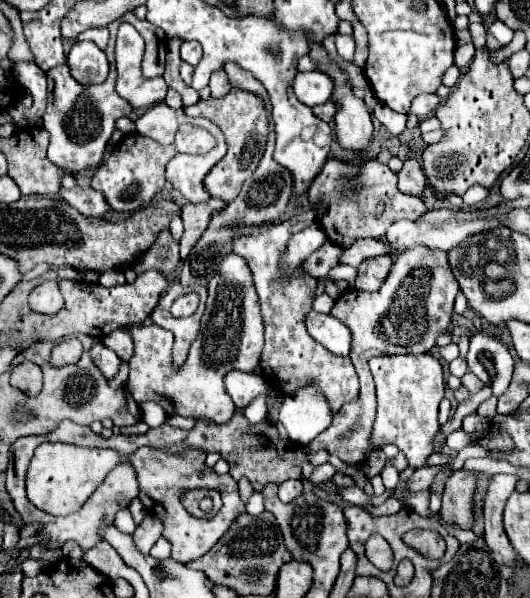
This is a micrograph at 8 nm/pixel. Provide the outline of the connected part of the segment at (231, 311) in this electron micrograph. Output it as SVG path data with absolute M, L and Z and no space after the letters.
M227 254L215 278L209 280L207 294L201 332L191 344L185 364L179 368L175 368L172 362L171 332L153 322L129 328L135 342L135 354L129 360L129 380L125 388L137 404L151 400L159 402L167 414L209 418L215 424L225 424L235 414L235 410L231 410L231 398L225 394L225 374L231 370L253 372L263 350L263 318L245 258Z

